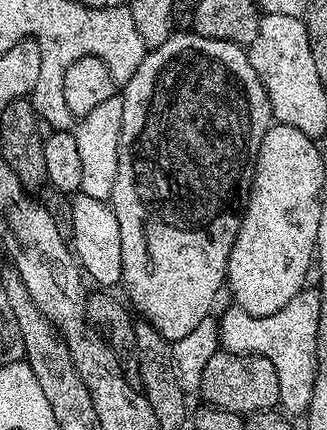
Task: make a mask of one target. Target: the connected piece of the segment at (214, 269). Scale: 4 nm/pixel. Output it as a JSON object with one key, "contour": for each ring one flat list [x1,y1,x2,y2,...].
{"contour":[[177,31,166,42,155,45,145,55,144,61,134,70,130,82,124,88,122,102,122,126,120,127,120,145,118,146,118,178,114,178,111,206,118,218,118,230,122,234,122,262,124,274,122,288,128,291,132,299,131,307,141,312,143,319,153,324,162,335,173,342,182,339,194,330,203,319,213,315,216,295,225,287,228,278,228,259,230,250,238,238,240,218,244,205,248,203,248,193,252,191,252,180,256,177,256,159,262,146,266,130,272,127,272,111,266,90,248,60,247,51,241,45,222,42,214,38,202,38,194,31]]}

